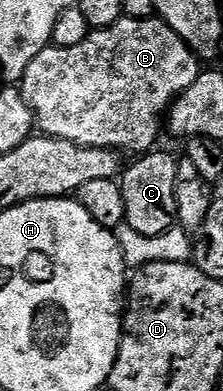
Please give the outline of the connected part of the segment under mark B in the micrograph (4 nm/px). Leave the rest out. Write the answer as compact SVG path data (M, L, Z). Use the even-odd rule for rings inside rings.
M124 17L118 19L113 25L92 30L91 35L85 37L85 41L81 41L81 45L69 45L68 47L49 45L41 53L37 53L37 57L33 57L33 61L29 61L29 65L23 74L21 94L23 100L30 105L32 113L35 115L38 130L44 135L50 135L53 139L73 141L78 147L104 147L120 153L126 153L126 151L147 153L158 144L155 142L158 141L159 134L165 131L165 112L181 93L185 93L185 89L189 89L189 85L193 85L193 81L197 81L200 70L201 60L199 56L191 50L191 46L180 35L173 33L173 29L168 23L164 23L158 17L150 19L128 19Z

